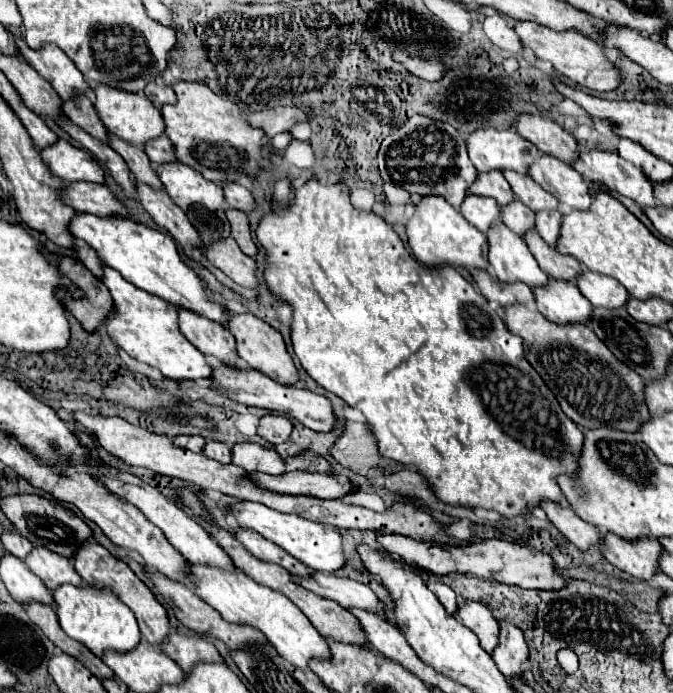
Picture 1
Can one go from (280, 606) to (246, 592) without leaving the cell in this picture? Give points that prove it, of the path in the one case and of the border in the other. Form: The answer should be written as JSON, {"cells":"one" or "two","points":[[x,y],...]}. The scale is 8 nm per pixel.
{"cells":"one","points":[[272,607],[252,606]]}

